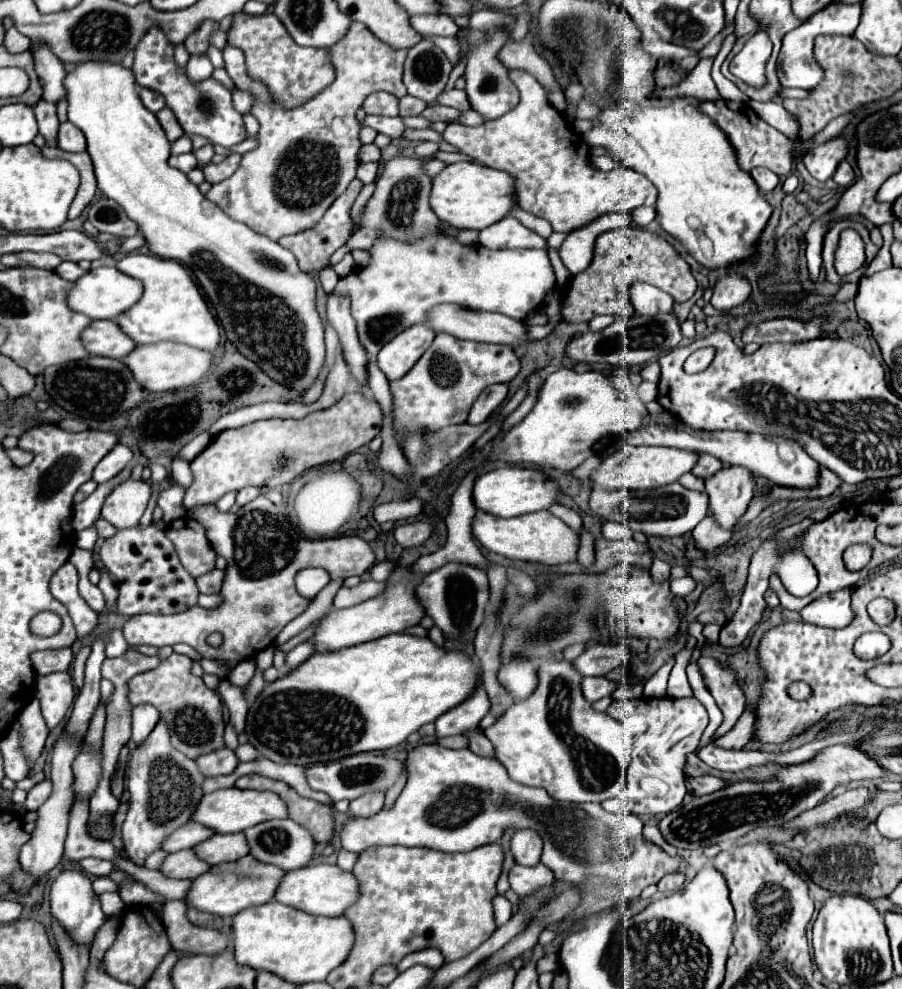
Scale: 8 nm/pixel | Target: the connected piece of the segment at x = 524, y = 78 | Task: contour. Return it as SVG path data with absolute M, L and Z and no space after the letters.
M510 70L510 80L520 90L520 104L504 114L498 120L487 121L480 126L464 126L464 124L448 124L444 130L444 140L456 146L462 154L468 154L470 158L480 160L488 168L498 168L514 176L516 180L516 194L518 204L522 210L540 216L552 224L554 232L572 232L578 228L584 228L598 216L604 216L608 212L630 212L636 206L652 206L656 204L658 190L654 184L640 172L628 170L620 166L620 170L614 172L602 172L590 166L590 146L584 142L582 134L578 134L568 122L564 114L560 114L554 106L550 106L548 90L530 74L524 70Z

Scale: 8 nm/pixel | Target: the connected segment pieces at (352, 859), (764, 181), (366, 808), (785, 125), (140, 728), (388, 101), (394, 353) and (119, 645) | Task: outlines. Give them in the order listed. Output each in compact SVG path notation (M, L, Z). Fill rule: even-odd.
M340 850L340 852L338 852L338 866L340 866L342 870L354 868L356 860L358 860L358 856L356 856L354 852L346 852L346 850Z
M754 168L754 170L750 170L750 174L752 174L752 178L754 178L754 182L762 194L772 192L780 184L780 178L766 168Z
M366 794L350 802L348 814L356 818L370 818L382 810L382 804L384 804L384 794Z
M774 100L772 102L750 102L750 106L764 122L768 122L778 132L792 136L798 130L798 124L792 120L792 116L784 110L780 102L774 102Z
M138 706L132 710L132 742L142 744L148 734L158 724L160 714L154 710L154 706Z
M372 92L364 104L366 114L378 114L378 116L398 116L398 98L388 92Z
M414 324L406 328L398 338L392 338L380 352L378 352L378 368L386 374L388 380L402 378L430 348L434 342L436 332L424 324Z
M112 630L110 640L108 640L108 644L106 644L106 656L116 658L116 656L124 654L126 650L128 650L128 644L126 644L122 632L120 632L120 630Z

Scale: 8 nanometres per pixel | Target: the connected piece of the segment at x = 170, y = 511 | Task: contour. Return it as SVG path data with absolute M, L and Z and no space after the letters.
M170 482L168 488L164 488L164 490L160 492L160 496L158 496L158 506L160 506L162 512L164 512L164 518L162 518L162 520L164 520L166 524L170 524L170 522L174 522L176 518L182 518L182 516L186 514L184 506L182 506L184 492L186 492L186 488L180 486L178 482Z

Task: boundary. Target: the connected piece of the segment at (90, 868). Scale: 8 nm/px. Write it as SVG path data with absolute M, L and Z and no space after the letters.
M84 858L80 862L80 866L90 876L110 876L110 872L114 870L112 862L106 862L106 860L100 860L100 858Z

